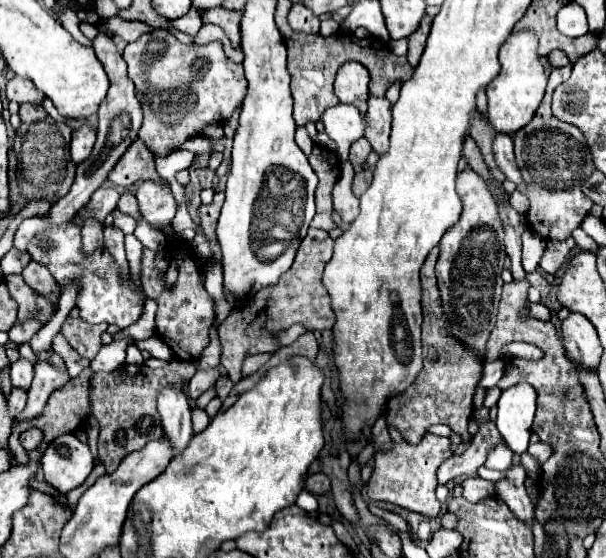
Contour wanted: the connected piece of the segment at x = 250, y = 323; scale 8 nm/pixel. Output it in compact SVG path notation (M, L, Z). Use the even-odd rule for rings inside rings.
M308 229L308 235L302 239L292 267L280 277L272 287L260 289L250 305L232 309L230 315L218 327L218 339L222 347L220 363L228 371L228 377L236 383L240 381L240 367L246 355L252 353L274 353L280 349L280 333L284 333L294 323L300 323L308 329L332 329L336 315L330 307L330 295L322 285L324 265L332 257L334 239L326 231Z

